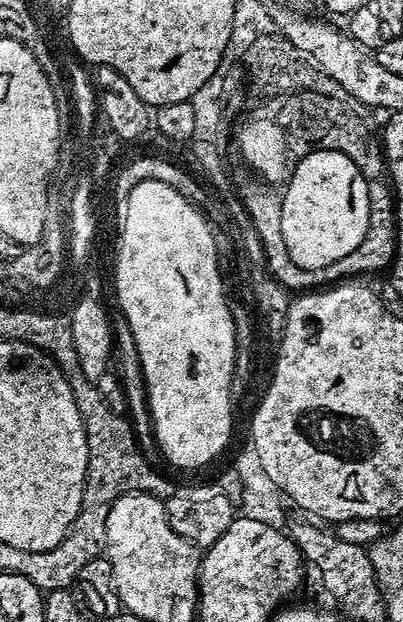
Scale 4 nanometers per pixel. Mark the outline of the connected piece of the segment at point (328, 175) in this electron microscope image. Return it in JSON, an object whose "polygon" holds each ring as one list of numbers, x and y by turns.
{"polygon":[[315,150,289,175,283,196,284,244,300,268,318,269,348,256,368,232,370,182,360,168,335,150]]}

